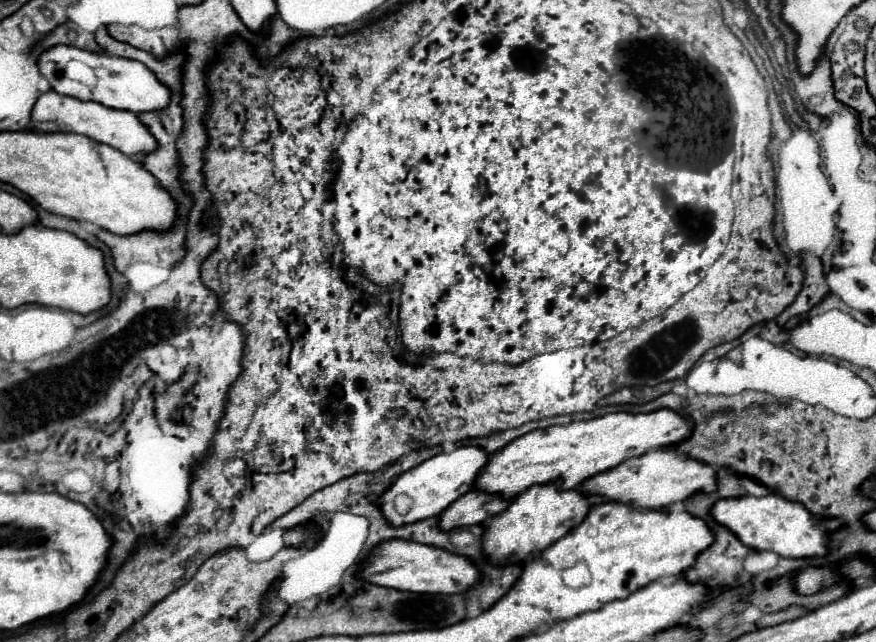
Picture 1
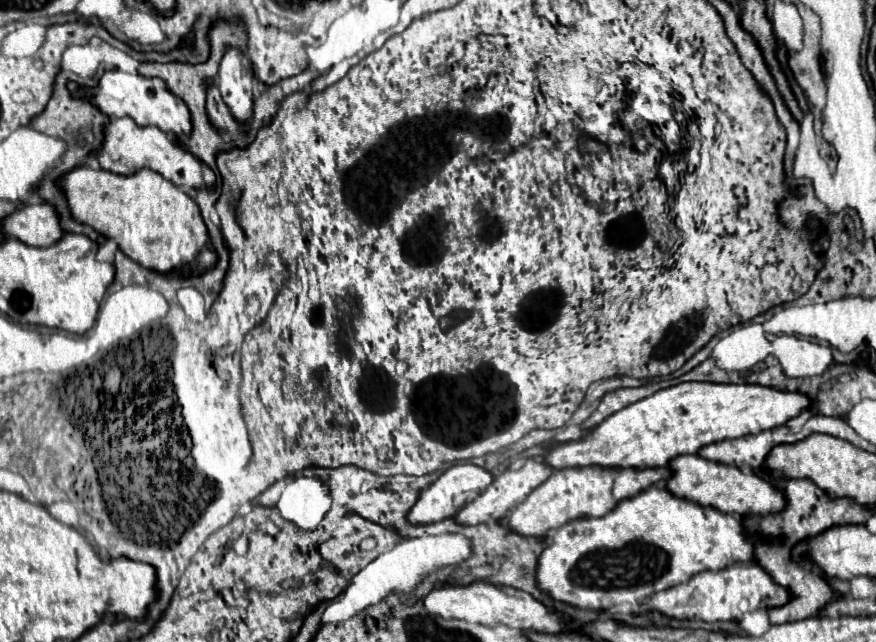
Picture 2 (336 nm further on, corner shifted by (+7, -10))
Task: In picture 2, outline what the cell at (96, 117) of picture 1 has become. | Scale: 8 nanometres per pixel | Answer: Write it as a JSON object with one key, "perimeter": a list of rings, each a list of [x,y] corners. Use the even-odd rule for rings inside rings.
{"perimeter":[[[112,118],[106,124],[104,132],[106,132],[106,142],[104,142],[104,148],[96,154],[96,158],[100,160],[100,166],[108,172],[130,176],[142,168],[148,168],[162,174],[166,180],[174,182],[176,186],[190,186],[196,190],[212,190],[216,186],[214,170],[202,160],[198,160],[188,150],[188,146],[170,140],[156,126],[140,128],[132,118]]]}

